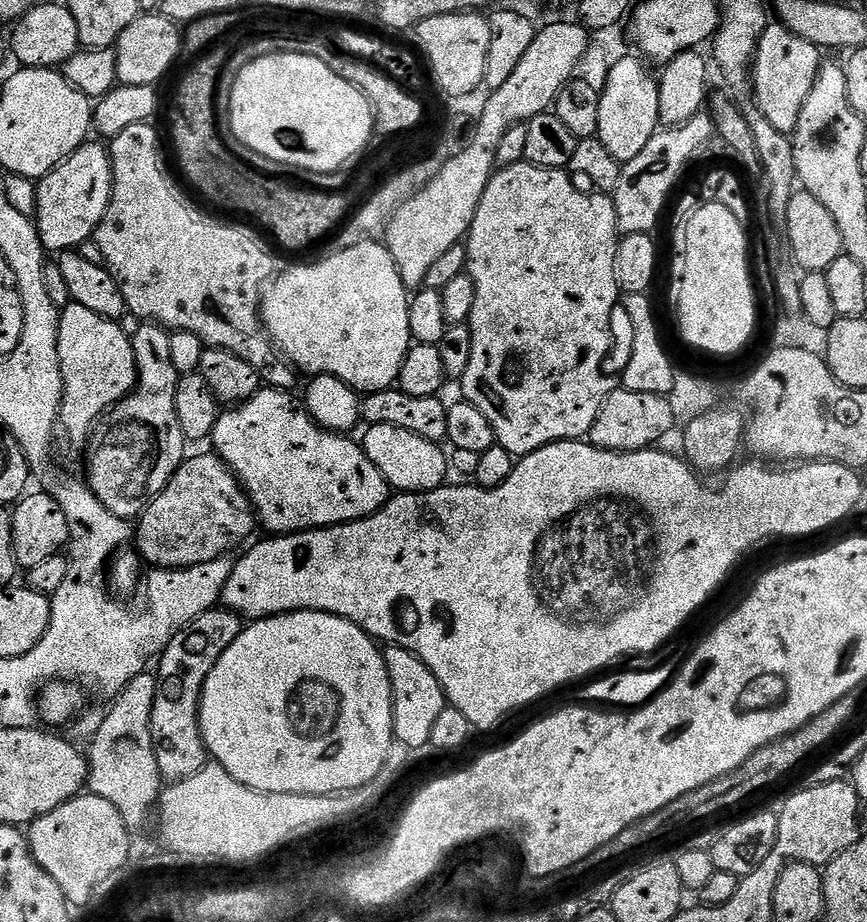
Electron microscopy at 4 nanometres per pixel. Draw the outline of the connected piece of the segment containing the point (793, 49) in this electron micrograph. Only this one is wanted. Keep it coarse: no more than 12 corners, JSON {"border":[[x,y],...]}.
{"border":[[769,23],[750,92],[774,130],[795,132],[821,49]]}

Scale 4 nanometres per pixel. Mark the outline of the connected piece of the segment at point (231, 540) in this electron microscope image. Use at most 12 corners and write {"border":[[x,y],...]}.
{"border":[[215,454],[189,455],[140,513],[143,563],[228,556],[257,527]]}

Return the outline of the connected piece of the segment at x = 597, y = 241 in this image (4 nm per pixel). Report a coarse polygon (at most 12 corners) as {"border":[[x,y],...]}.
{"border":[[493,171],[463,399],[514,458],[587,437],[615,202]]}

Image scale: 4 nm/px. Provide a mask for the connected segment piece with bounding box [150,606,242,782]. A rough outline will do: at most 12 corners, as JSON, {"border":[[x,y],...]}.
{"border":[[217,606],[160,653],[150,738],[161,781],[209,763],[200,695],[238,638]]}

